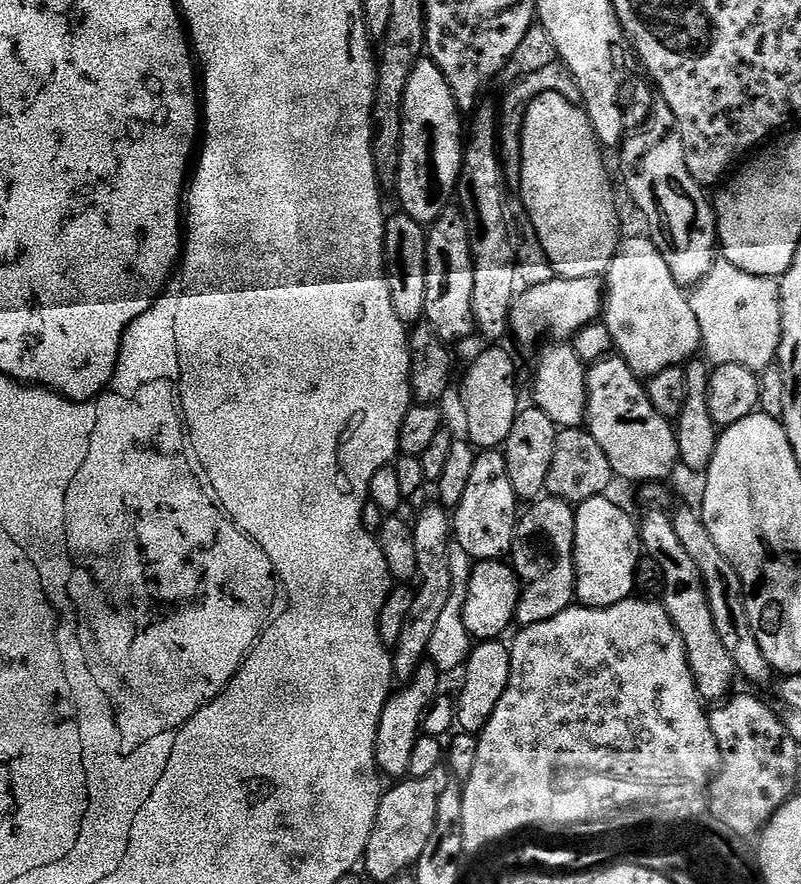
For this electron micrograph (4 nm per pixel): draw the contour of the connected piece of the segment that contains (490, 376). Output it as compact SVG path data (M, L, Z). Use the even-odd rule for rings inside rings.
M484 346L481 353L467 365L468 373L460 384L460 400L464 403L466 439L477 450L503 449L514 418L520 413L522 401L516 389L516 360L504 346Z

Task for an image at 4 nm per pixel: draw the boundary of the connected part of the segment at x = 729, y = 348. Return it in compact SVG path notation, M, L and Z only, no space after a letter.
M720 258L690 292L694 318L698 318L702 352L713 365L746 366L757 374L777 363L782 334L780 280L746 274Z

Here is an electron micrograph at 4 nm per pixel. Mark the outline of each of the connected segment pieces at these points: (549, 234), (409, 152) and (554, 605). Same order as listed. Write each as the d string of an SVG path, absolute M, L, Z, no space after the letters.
M544 92L537 100L532 101L528 107L528 113L524 119L524 127L520 134L520 187L518 196L524 201L525 210L528 211L530 222L537 231L538 239L542 242L542 248L546 252L546 258L552 265L557 277L566 279L586 278L587 276L600 276L607 269L609 262L614 258L616 249L619 248L622 239L620 233L620 216L616 213L616 196L612 193L612 184L608 181L608 168L604 165L602 145L596 138L596 131L590 122L588 113L579 104L571 104L565 100L562 94Z
M421 58L406 82L402 102L402 158L394 189L400 195L399 207L414 222L430 226L453 203L464 161L465 137L460 137L462 113L447 80L436 63Z
M545 495L535 501L528 513L521 515L516 522L516 536L512 539L510 563L516 570L516 579L522 589L516 607L515 623L520 628L538 626L538 622L550 622L562 610L573 607L576 600L576 563L574 562L574 526L576 513L573 505L557 496Z

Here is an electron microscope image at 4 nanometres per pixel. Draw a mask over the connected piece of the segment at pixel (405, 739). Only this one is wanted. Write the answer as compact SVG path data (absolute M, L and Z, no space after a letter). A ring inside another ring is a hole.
M425 662L420 665L412 680L403 685L400 693L389 695L388 705L382 710L382 718L378 722L378 734L376 735L376 767L385 777L404 778L410 770L410 758L414 754L414 742L422 734L424 716L432 706L441 691L441 673L435 664Z

